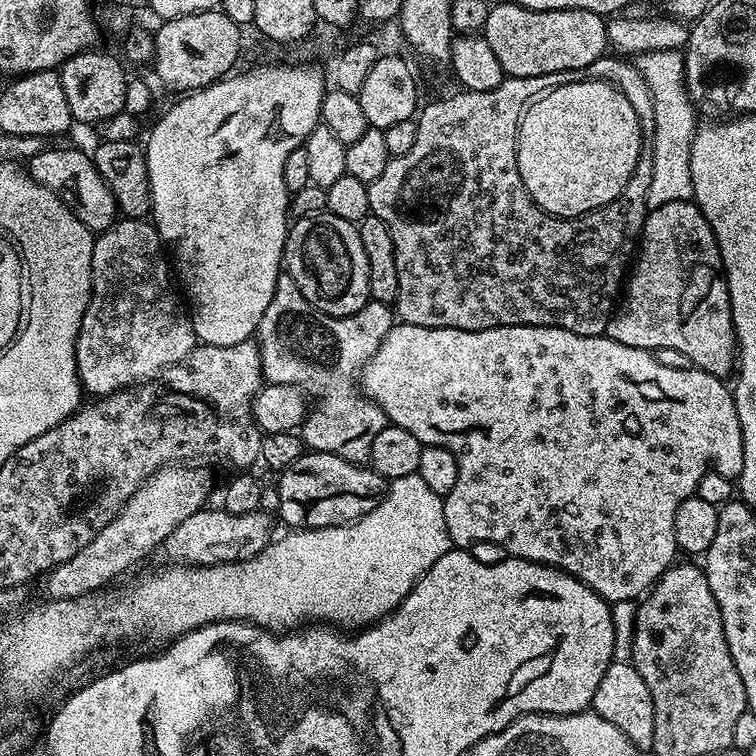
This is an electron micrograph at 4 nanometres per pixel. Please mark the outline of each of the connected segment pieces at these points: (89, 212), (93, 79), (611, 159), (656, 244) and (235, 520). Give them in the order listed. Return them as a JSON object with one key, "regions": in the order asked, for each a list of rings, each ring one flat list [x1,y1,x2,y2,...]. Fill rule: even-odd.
{"regions":[[[47,146,40,153,26,160,26,171,34,182,46,186,65,206,73,212,93,234,105,232,118,219,116,199,110,194,106,182,94,166,91,155,80,148,53,148]],[[96,51,74,54,58,69,62,90,66,93,66,103,70,106,70,114,77,125,99,126,114,118,114,114,125,111,128,104,129,77,124,76,125,65,119,59,116,61,108,52]],[[580,80,556,87,531,101,520,117,516,132,519,177,534,203,552,216,572,219,608,205,620,196,633,176,641,154,641,126,624,94,600,80]],[[692,200,666,202,666,206,649,211,644,219,644,229,640,232,634,263,626,276,626,291,608,321,606,335,614,342,622,342,622,346,679,350,690,358,693,368,701,368,721,378,728,378,731,374,738,357,738,345,732,307,728,301,724,263,710,222,706,222,702,210]],[[205,506,199,512,190,514,174,534,164,539,162,552,169,556,176,566,188,565,209,568,215,564,236,564,239,560,249,560,258,555,267,544,272,543,273,517,266,512,250,514,230,514,219,507]]]}

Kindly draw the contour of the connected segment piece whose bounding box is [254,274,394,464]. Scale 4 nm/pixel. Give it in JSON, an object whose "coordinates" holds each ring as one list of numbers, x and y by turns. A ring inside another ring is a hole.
{"coordinates":[[281,274,276,279,274,298,270,298,270,306,266,306,266,314,262,314,262,322,254,333,260,346,265,381,297,386,312,384,315,380,328,384,328,388,320,392,320,401,309,407,298,429,305,449,334,454,351,464,367,461,374,438,378,438,378,433,388,427,390,421,358,387,356,375,378,346,382,346,393,323,393,309,377,300,369,299,362,310,349,316,331,316,306,302,302,290,298,290,289,276]]}

